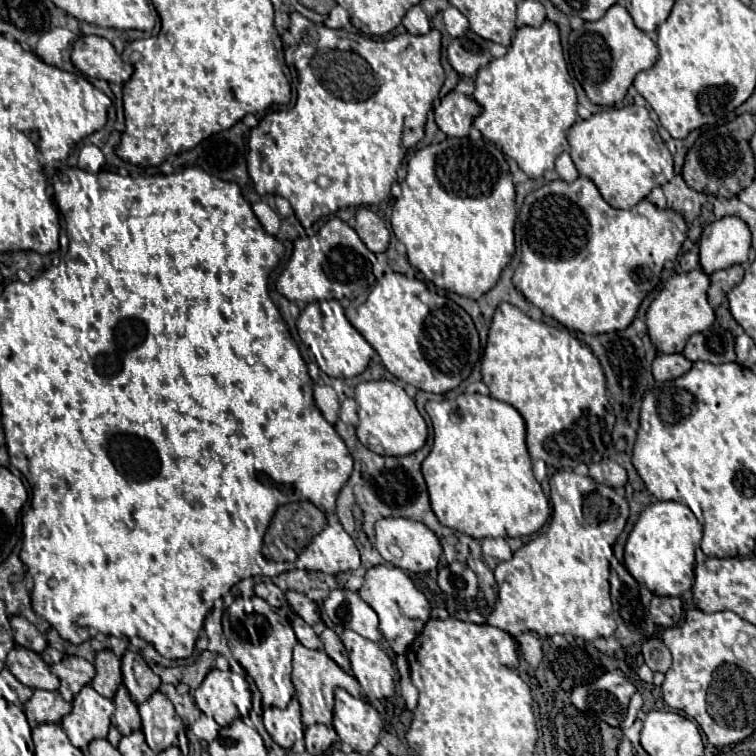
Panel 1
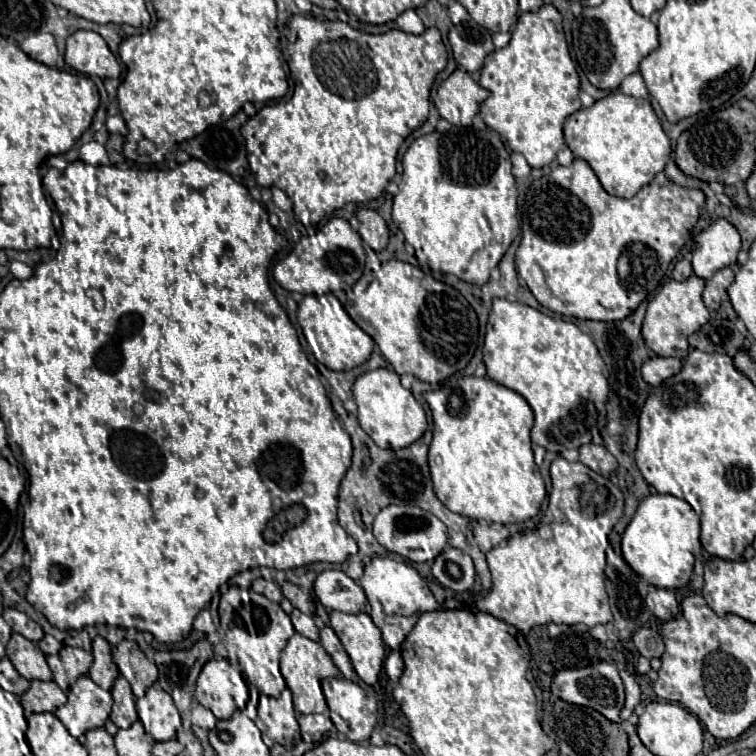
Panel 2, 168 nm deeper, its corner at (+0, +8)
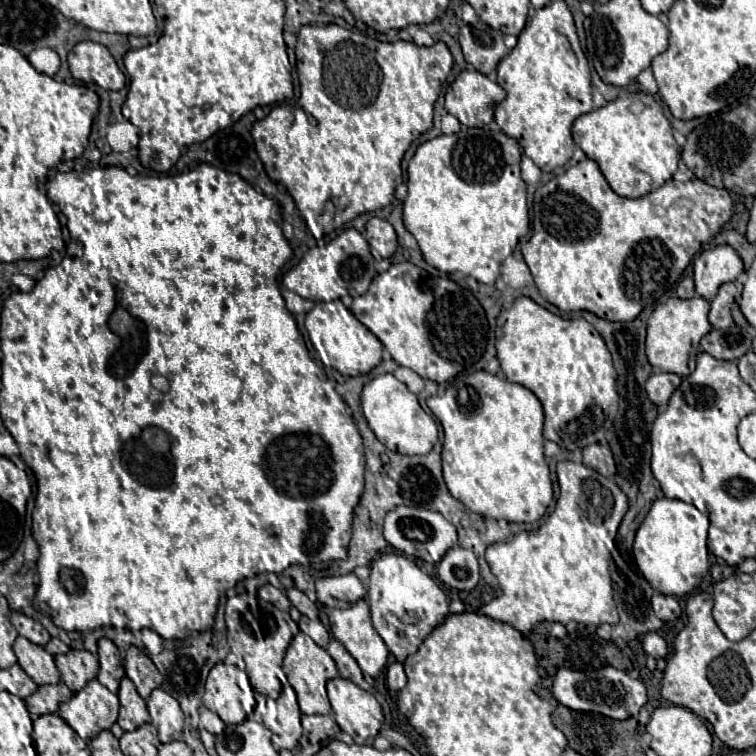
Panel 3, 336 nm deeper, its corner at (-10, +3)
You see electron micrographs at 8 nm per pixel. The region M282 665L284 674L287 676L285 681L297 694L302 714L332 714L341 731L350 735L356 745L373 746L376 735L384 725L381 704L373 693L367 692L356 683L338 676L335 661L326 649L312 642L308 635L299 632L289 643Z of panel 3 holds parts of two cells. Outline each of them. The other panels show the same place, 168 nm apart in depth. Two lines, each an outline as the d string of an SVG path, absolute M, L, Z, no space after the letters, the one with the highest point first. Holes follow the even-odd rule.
M299 632L293 637L291 643L289 643L282 665L284 674L287 676L285 681L290 684L291 688L297 694L297 701L302 714L332 714L326 684L327 681L338 676L338 669L335 666L335 661L333 661L326 649L312 642L312 639L308 638L308 635Z
M341 676L327 681L326 690L332 715L341 731L350 735L356 745L373 746L376 735L384 725L384 713L381 704L379 704L373 693L367 692L356 683L343 679Z

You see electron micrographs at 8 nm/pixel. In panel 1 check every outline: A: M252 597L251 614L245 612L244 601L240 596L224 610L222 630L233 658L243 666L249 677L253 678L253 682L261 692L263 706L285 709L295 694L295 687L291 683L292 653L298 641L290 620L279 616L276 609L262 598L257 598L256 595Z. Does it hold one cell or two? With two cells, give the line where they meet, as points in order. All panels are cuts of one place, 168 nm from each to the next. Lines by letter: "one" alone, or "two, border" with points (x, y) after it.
A: one

